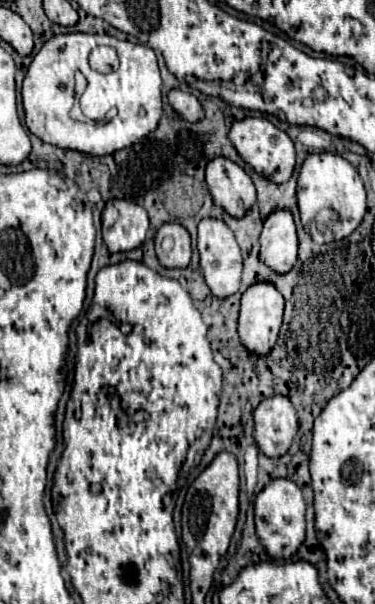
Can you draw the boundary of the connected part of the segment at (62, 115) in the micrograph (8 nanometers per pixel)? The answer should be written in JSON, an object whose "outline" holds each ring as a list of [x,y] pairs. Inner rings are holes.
{"outline":[[[66,33],[54,35],[50,41],[42,45],[42,49],[32,59],[24,85],[22,99],[26,111],[28,129],[40,137],[44,143],[52,143],[62,149],[74,149],[88,155],[110,155],[128,145],[134,145],[148,133],[152,133],[162,115],[162,95],[160,95],[160,71],[156,63],[156,53],[146,45],[136,45],[130,41],[114,41],[118,49],[120,61],[120,83],[112,94],[116,107],[106,113],[104,125],[76,121],[70,117],[72,101],[74,101],[74,75],[80,69],[78,65],[86,65],[88,53],[94,47],[94,35],[86,33]]]}

